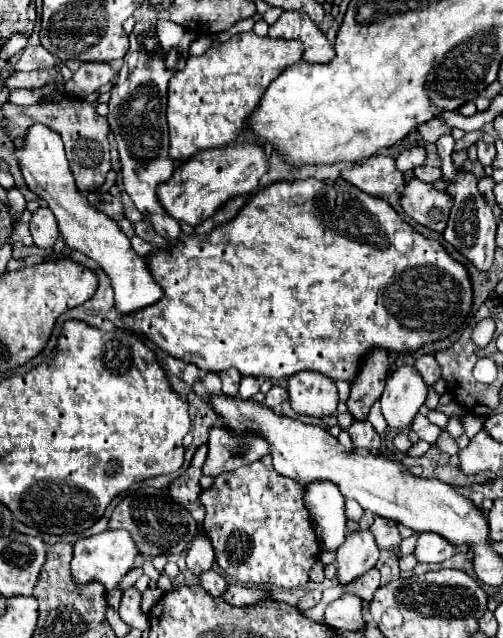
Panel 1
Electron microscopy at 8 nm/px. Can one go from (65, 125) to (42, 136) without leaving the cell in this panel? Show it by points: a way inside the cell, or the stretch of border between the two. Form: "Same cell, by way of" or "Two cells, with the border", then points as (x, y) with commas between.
Two cells, with the border (15, 146), (22, 145), (27, 130), (33, 124), (44, 124), (61, 135), (70, 167)

